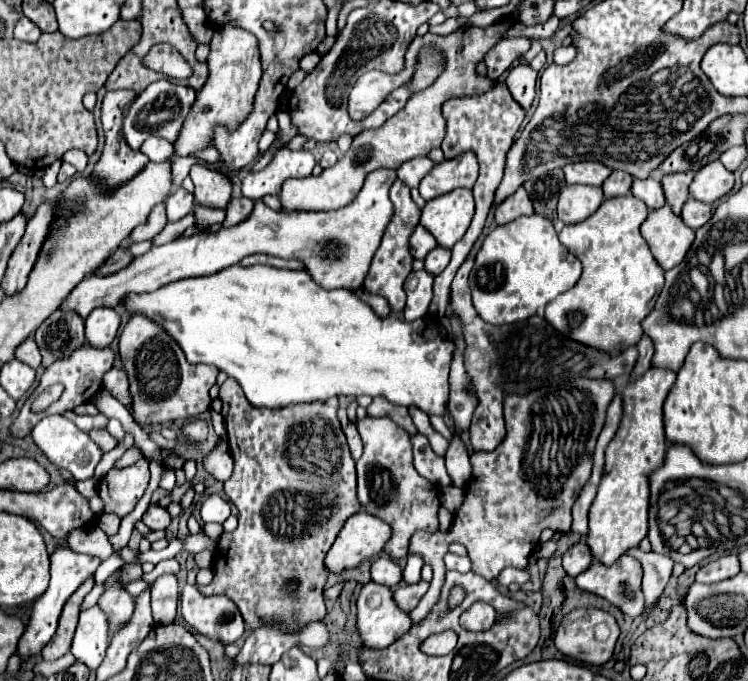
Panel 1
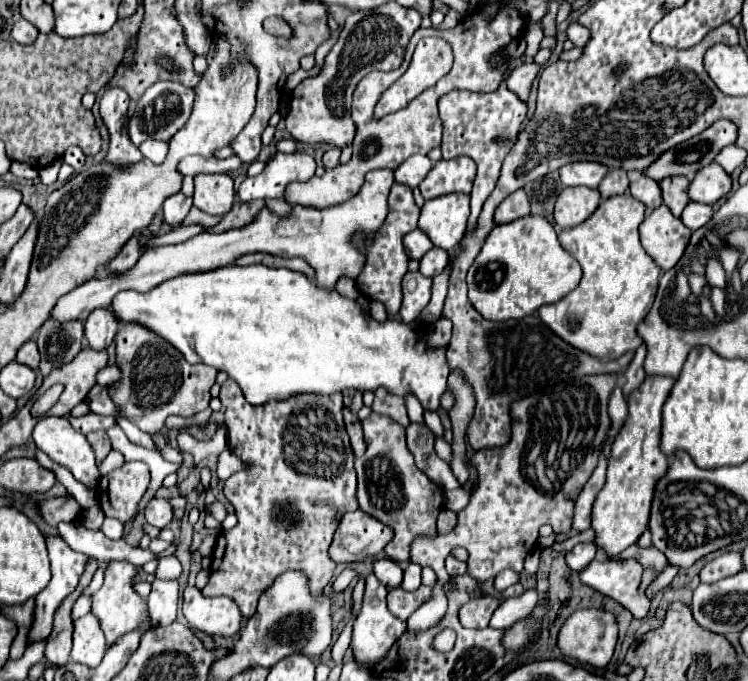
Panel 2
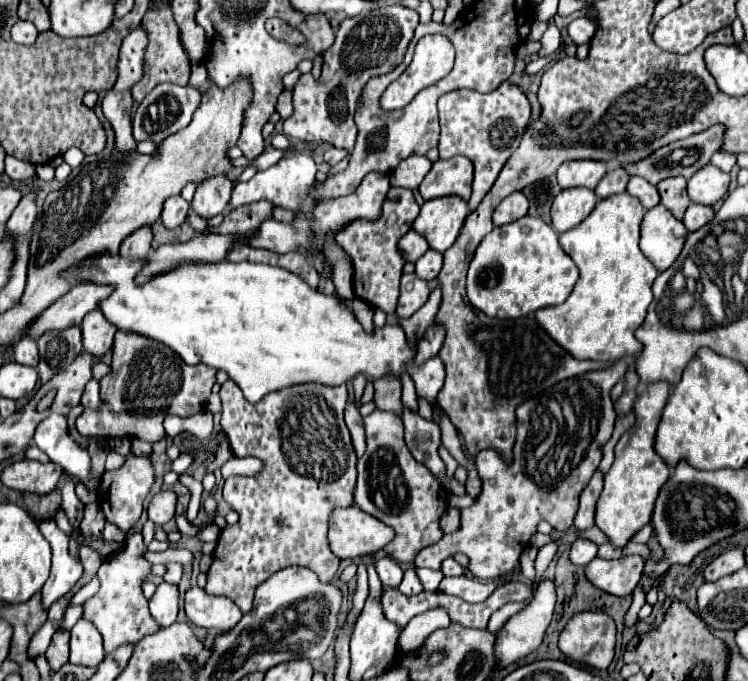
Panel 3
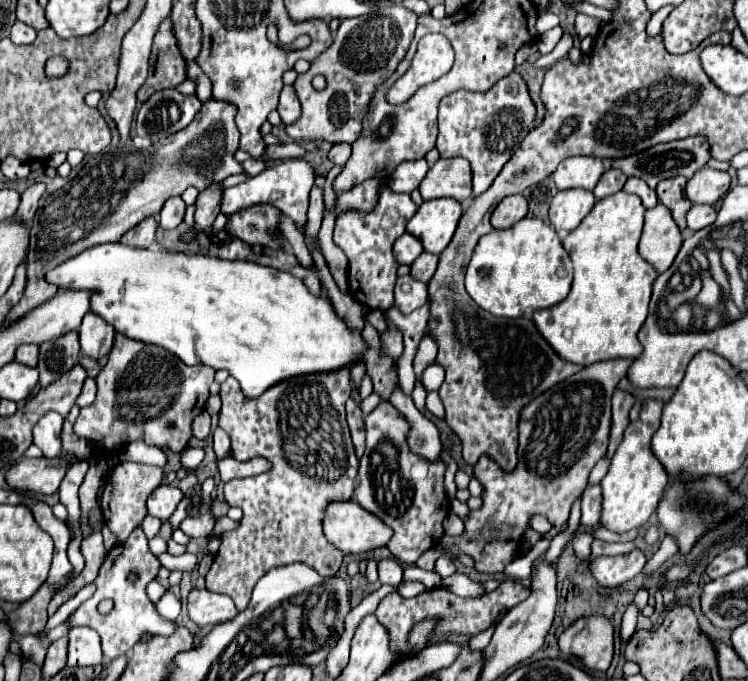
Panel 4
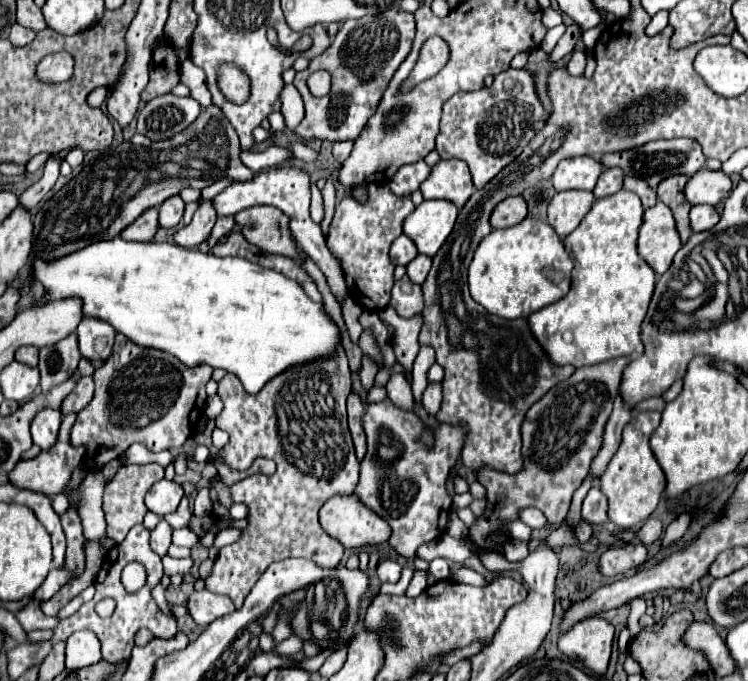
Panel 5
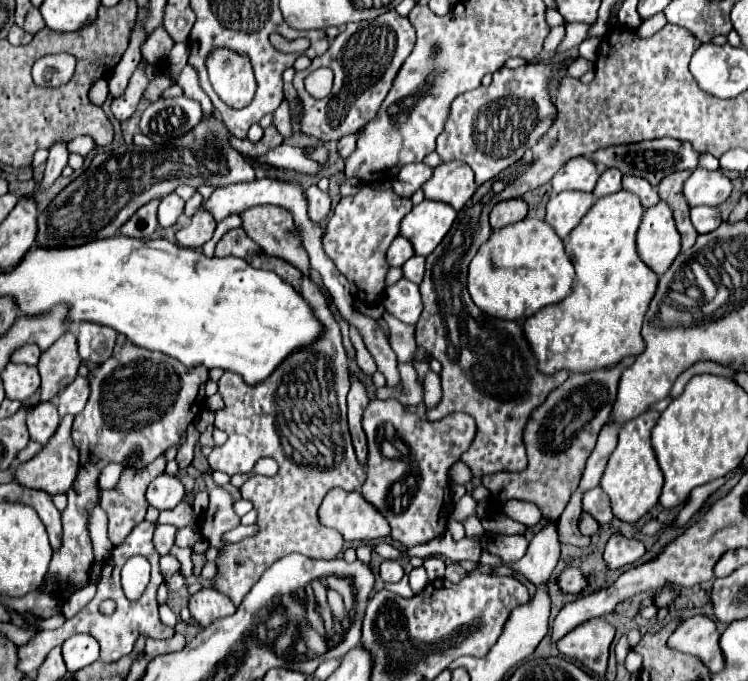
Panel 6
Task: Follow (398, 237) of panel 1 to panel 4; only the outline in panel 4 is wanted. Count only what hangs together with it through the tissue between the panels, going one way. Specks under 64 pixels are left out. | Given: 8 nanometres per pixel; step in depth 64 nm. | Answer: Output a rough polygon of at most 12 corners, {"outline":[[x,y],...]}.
{"outline":[[382,188],[368,214],[336,218],[350,296],[370,310],[394,306],[392,246],[418,206]]}

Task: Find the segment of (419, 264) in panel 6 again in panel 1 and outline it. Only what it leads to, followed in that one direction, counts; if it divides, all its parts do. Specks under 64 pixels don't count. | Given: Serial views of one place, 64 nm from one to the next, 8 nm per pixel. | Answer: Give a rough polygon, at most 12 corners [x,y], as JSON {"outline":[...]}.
{"outline":[[436,246],[426,270],[438,276],[450,262],[450,250]]}

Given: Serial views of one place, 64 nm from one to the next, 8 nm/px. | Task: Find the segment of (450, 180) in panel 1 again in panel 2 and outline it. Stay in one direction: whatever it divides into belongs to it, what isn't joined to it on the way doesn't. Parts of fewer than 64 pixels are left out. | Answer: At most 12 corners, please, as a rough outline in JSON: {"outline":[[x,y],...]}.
{"outline":[[440,160],[420,182],[424,200],[470,194],[476,164]]}

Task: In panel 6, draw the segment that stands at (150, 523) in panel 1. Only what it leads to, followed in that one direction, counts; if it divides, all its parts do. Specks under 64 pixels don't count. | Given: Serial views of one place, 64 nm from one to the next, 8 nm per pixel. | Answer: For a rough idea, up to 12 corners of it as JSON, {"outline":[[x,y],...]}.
{"outline":[[162,474],[150,482],[146,502],[160,512],[180,504],[184,486]]}

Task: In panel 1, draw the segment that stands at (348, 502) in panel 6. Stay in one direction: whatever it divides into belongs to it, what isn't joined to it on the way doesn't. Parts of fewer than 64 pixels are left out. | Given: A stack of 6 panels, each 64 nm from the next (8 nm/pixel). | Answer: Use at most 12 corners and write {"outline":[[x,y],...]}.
{"outline":[[350,516],[324,560],[328,572],[378,556],[392,528]]}

